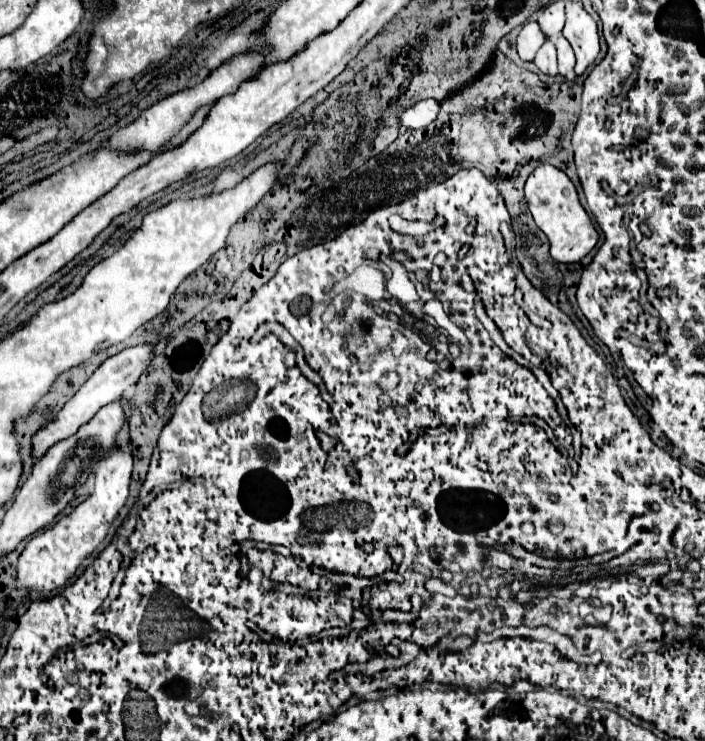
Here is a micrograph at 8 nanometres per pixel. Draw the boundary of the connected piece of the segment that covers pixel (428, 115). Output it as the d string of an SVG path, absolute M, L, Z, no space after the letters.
M422 100L422 102L418 102L412 108L402 112L402 116L398 120L398 126L416 130L424 124L430 124L438 116L438 110L440 110L440 106L438 106L436 100Z

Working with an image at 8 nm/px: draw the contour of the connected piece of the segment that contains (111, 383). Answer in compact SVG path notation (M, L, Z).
M144 344L144 346L136 346L136 348L126 348L124 352L108 358L108 360L86 380L86 384L62 406L62 410L56 414L56 418L52 418L52 420L46 424L46 428L42 428L42 430L32 438L32 458L34 458L34 460L44 458L46 452L50 450L50 446L54 446L54 444L60 442L60 440L66 440L66 438L74 436L74 432L78 432L78 428L80 428L82 424L90 422L90 420L94 418L94 414L96 414L102 406L118 400L124 392L128 392L128 390L138 382L140 374L146 370L146 366L150 364L150 360L156 356L156 350L158 350L158 348Z

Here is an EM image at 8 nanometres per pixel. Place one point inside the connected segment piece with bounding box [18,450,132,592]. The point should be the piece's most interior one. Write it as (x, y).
(51, 557)

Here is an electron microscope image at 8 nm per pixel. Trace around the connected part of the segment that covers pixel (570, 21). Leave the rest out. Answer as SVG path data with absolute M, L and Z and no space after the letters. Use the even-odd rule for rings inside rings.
M566 2L566 24L562 34L572 44L576 54L574 72L576 76L582 76L600 52L600 38L594 18L582 8L580 2Z

